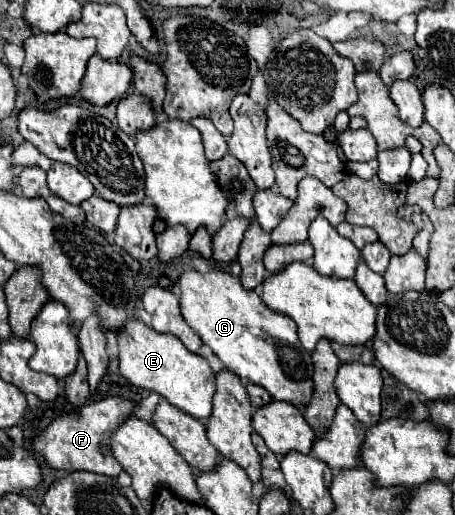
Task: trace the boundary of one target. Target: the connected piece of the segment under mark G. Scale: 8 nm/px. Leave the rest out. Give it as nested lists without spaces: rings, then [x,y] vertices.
[[[185,270],[179,276],[175,286],[179,290],[183,320],[189,324],[191,330],[199,334],[203,344],[207,344],[231,372],[235,372],[245,382],[263,386],[275,400],[285,400],[295,406],[309,404],[311,392],[313,392],[313,380],[311,380],[313,364],[311,364],[309,352],[301,350],[301,344],[297,338],[297,326],[289,316],[269,310],[253,290],[245,290],[239,278],[223,270],[209,270],[205,274],[197,270]]]

